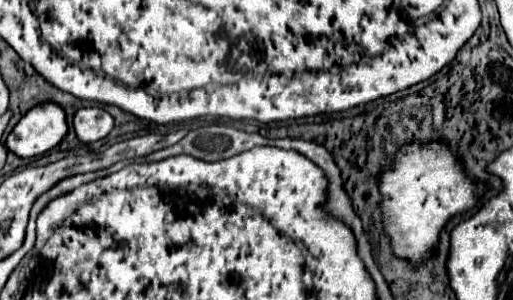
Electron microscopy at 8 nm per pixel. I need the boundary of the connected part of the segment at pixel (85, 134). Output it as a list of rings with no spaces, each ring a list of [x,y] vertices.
[[[81,108],[73,118],[73,128],[77,132],[77,138],[89,144],[103,140],[115,128],[115,120],[103,108]]]

